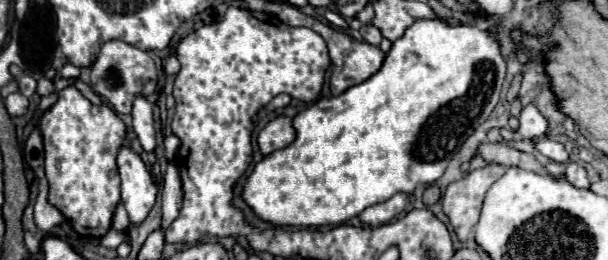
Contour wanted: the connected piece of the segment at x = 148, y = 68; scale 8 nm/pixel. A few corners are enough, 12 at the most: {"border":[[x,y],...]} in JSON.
{"border":[[108,41],[92,63],[90,85],[116,113],[132,95],[152,95],[158,71],[150,55]]}

